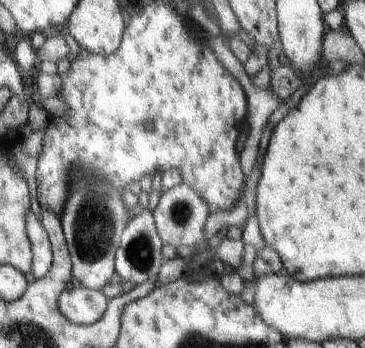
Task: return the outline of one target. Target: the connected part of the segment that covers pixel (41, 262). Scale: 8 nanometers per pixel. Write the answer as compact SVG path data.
M31 209L25 213L25 230L33 253L32 273L39 280L50 271L53 253L46 230Z

